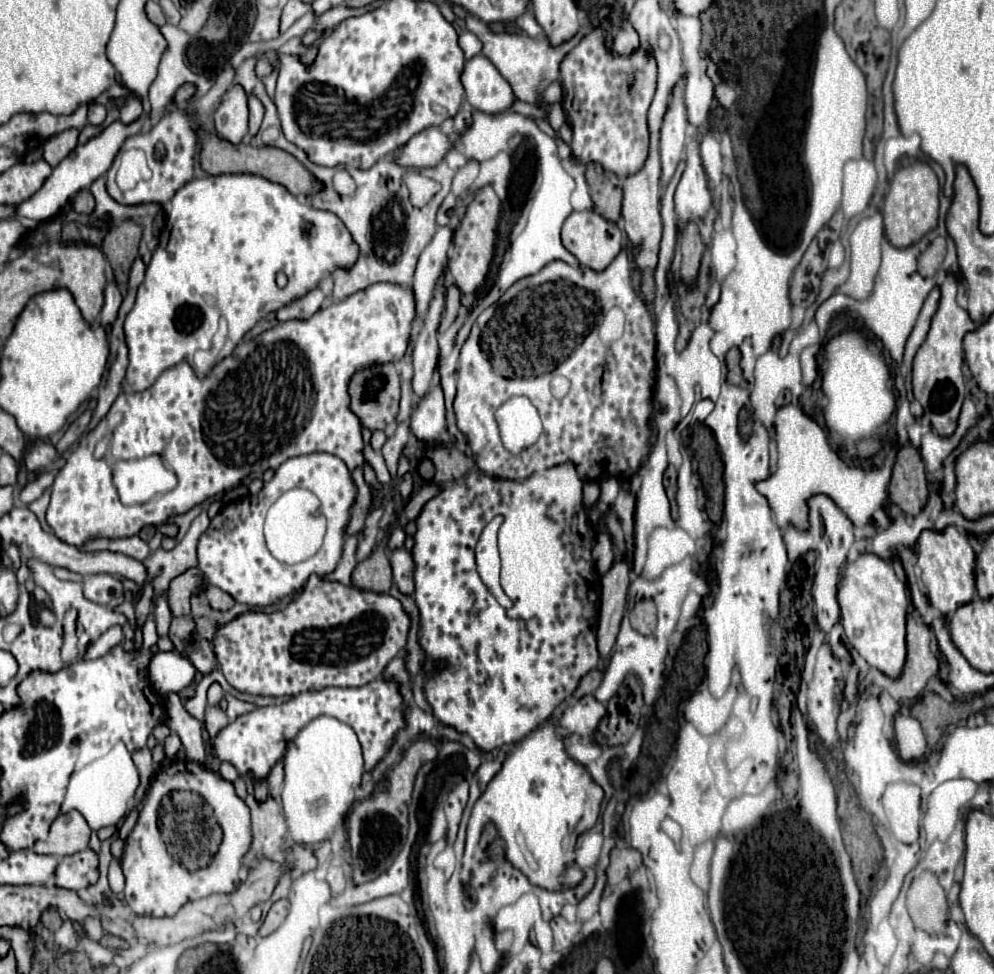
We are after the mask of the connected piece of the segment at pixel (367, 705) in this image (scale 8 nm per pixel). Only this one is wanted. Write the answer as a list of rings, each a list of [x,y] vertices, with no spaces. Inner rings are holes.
[[[375,679],[363,687],[353,689],[321,689],[321,691],[309,691],[299,693],[291,701],[271,707],[257,707],[251,713],[245,713],[237,717],[233,723],[229,723],[217,737],[211,741],[215,755],[221,761],[229,761],[235,765],[235,769],[245,775],[247,771],[253,773],[255,779],[265,779],[273,765],[283,757],[287,751],[287,745],[293,741],[293,737],[315,717],[319,715],[331,715],[347,725],[353,727],[353,731],[359,737],[363,757],[365,757],[365,769],[371,771],[375,763],[387,753],[387,749],[393,743],[395,733],[405,725],[403,713],[401,713],[403,699],[397,691],[397,685],[385,679]]]

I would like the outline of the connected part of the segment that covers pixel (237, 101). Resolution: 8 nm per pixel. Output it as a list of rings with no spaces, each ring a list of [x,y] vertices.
[[[233,83],[215,107],[215,131],[219,137],[237,145],[247,137],[247,115],[247,93],[239,83]]]

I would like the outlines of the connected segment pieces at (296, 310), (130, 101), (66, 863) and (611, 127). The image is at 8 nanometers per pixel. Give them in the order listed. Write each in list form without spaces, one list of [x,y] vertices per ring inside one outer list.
[[[315,287],[305,297],[281,307],[277,311],[277,319],[279,321],[291,321],[291,319],[301,319],[301,317],[311,317],[319,311],[323,301],[325,301],[325,293],[321,291],[321,287]]]
[[[129,91],[127,101],[125,101],[125,105],[121,107],[121,121],[123,121],[123,123],[131,123],[131,121],[135,121],[141,113],[143,113],[143,107],[141,107],[139,95],[133,93],[133,91]]]
[[[83,849],[81,853],[63,857],[57,873],[55,885],[71,891],[81,891],[97,883],[99,879],[99,857],[93,849]]]
[[[601,27],[591,29],[577,47],[561,61],[563,109],[573,129],[571,161],[599,163],[605,171],[625,179],[641,171],[649,157],[647,113],[657,89],[657,63],[649,49],[635,49],[629,55],[609,51]]]

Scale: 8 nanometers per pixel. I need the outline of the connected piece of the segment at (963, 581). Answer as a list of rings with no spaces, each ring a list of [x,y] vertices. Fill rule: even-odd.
[[[953,525],[945,527],[943,531],[925,529],[917,539],[917,549],[919,549],[917,567],[921,569],[921,579],[927,589],[927,597],[937,611],[941,611],[943,615],[949,615],[959,605],[969,603],[973,599],[975,595],[975,585],[973,585],[975,553],[967,541],[967,535],[957,531],[957,527]]]

